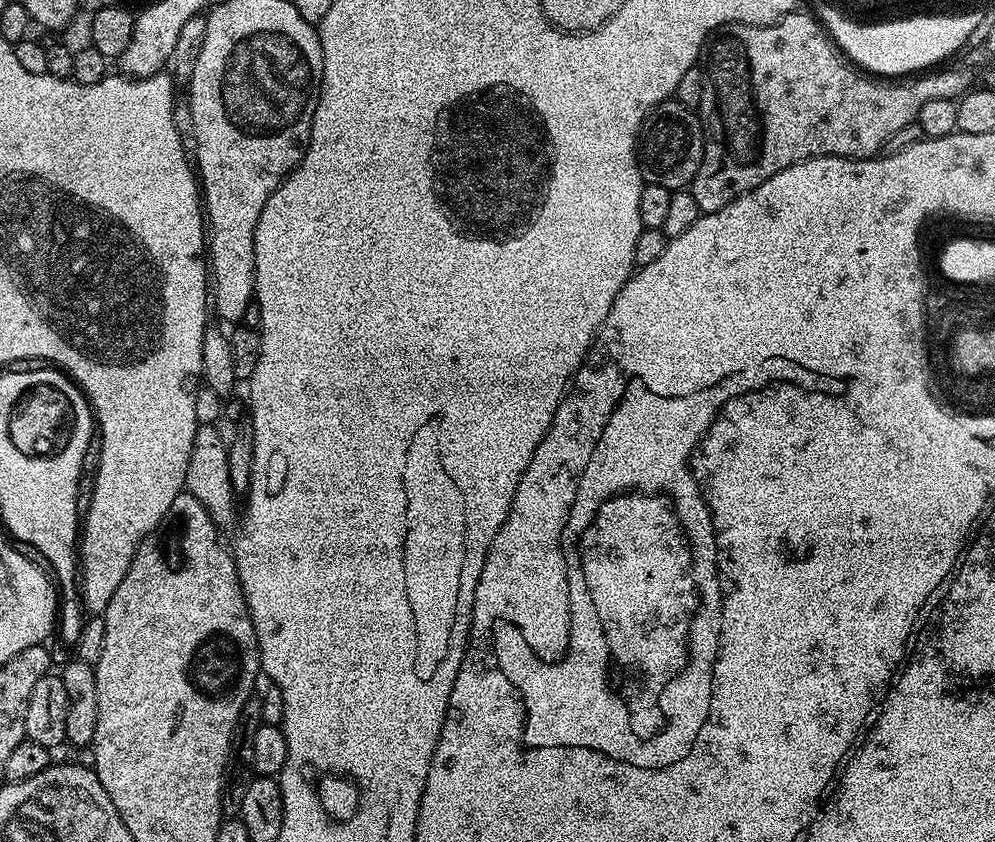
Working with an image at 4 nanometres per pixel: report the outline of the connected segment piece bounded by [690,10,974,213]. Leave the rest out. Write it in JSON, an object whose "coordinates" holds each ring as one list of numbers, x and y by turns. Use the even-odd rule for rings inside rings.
{"coordinates":[[799,10,787,12,780,20,772,24,725,24,716,29,702,49,702,67,704,70,704,93,698,109,701,124,704,125,704,157,698,166,698,174,694,174,690,185,690,191,694,194,694,202,698,202,701,213,717,212,722,210,730,202,734,202,742,194,754,190,766,178,778,174,778,170,786,170,786,166,808,160,811,156,847,156,850,160,867,160,875,157,880,148,902,126,910,126,916,123,918,110,930,102,930,98,946,98,959,101,965,92,973,87,974,81,968,72,960,68,941,67,939,70,928,70,923,74,912,74,907,78,877,78,867,71,861,70,852,63,843,52,839,50,824,26,812,12]]}

